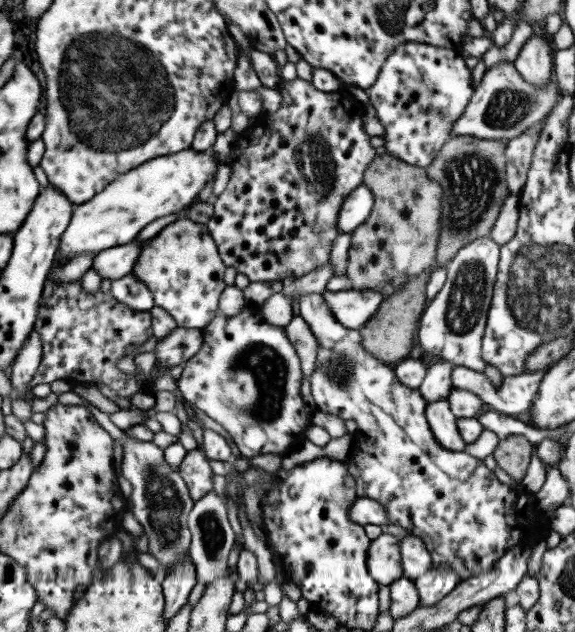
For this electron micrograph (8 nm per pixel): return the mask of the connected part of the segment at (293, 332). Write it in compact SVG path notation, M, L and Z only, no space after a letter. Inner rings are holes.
M299 313L286 327L287 338L291 339L291 343L301 354L302 371L305 379L310 382L317 369L317 355L319 355L319 347L321 347L319 341L313 331L309 331L309 327Z

